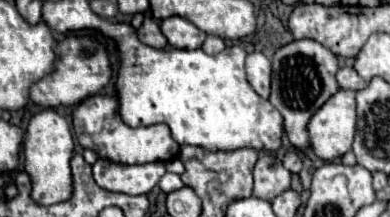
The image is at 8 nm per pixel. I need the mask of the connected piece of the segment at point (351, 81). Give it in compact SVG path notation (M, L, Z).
M342 67L336 73L336 81L340 85L340 89L352 89L352 91L360 91L366 87L366 81L352 69L352 67Z

